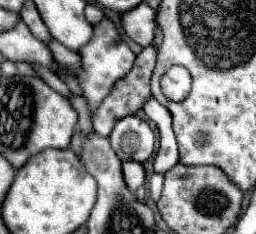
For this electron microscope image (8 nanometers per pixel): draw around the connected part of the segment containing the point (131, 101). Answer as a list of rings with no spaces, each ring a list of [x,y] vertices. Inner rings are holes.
[[[155,44],[145,46],[137,54],[133,68],[121,80],[115,82],[109,96],[97,106],[93,114],[93,130],[97,134],[107,138],[117,120],[135,114],[143,106],[143,102],[151,96],[149,80],[155,68],[155,58],[157,46]]]

